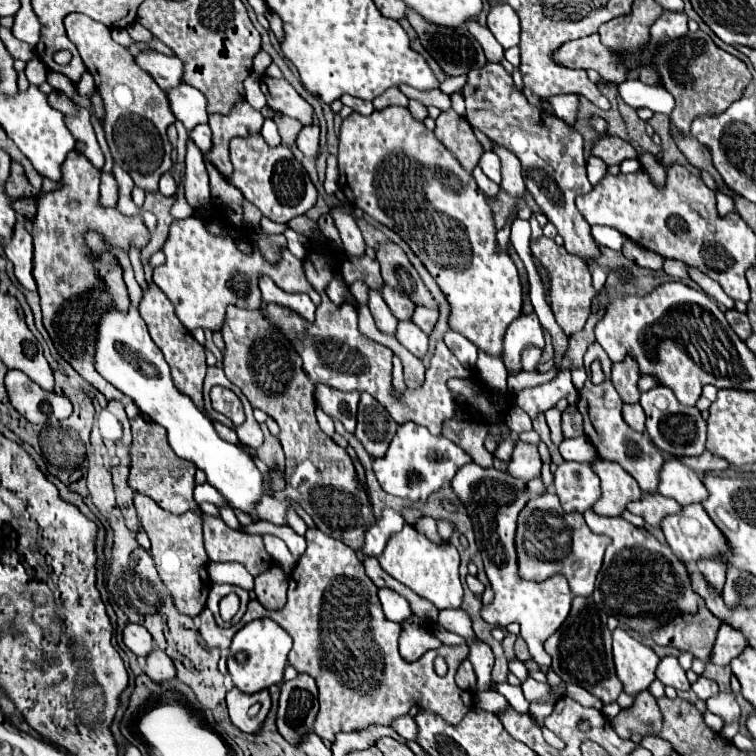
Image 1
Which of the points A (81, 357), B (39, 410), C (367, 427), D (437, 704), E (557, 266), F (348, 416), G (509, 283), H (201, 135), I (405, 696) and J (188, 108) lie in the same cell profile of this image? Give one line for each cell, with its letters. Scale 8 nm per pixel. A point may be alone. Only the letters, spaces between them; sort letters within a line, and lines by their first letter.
A
B
C
D I
E
F
G
H
J

